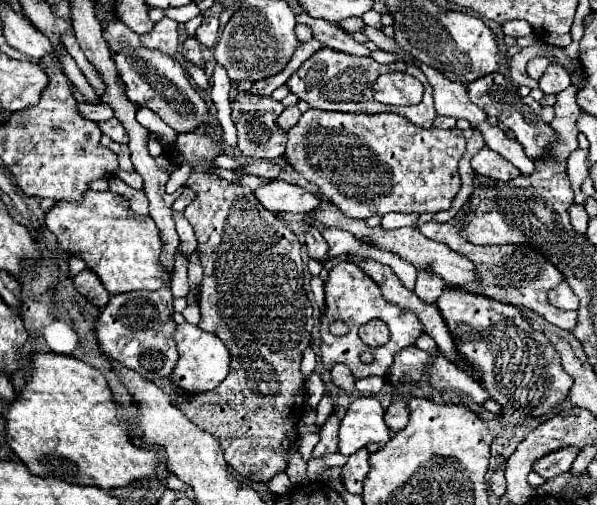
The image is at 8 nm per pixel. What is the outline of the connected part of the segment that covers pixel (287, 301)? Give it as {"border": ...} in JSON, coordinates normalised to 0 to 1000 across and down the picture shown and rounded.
{"border":[[[345,253],[298,265],[278,293],[278,305],[296,327],[318,325],[322,341],[312,356],[312,372],[328,380],[328,392],[308,416],[308,432],[328,459],[332,499],[342,535],[332,606],[338,614],[335,650],[355,657],[379,681],[385,697],[385,737],[375,756],[352,780],[328,780],[302,788],[281,749],[275,749],[271,772],[291,788],[291,804],[312,820],[332,848],[352,855],[372,883],[379,919],[409,947],[429,954],[449,954],[459,939],[479,931],[482,887],[496,867],[496,836],[509,816],[509,752],[503,741],[503,717],[513,685],[523,673],[523,606],[509,578],[503,479],[496,463],[459,424],[452,424],[412,368],[395,368],[365,352],[355,333],[355,317],[369,309],[369,289],[355,269],[342,265]]]}

